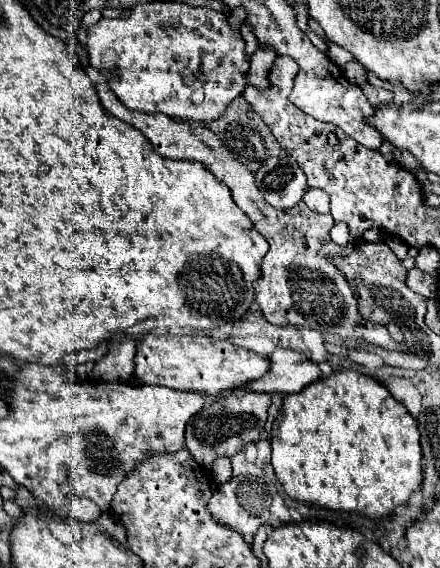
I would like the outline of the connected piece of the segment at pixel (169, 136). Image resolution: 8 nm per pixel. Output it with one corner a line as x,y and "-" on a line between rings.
106,78
96,82
96,92
98,92
100,104
116,118
138,128
152,142
154,150
160,156
202,162
206,168
212,170
212,174
220,182
224,182
232,190
232,198
238,204
238,208
242,208
250,216
250,220
254,222
254,228
270,244
270,250
262,260
262,276
254,284
256,302
270,324
280,328
292,326
292,328
318,330
326,334
324,340
334,346
340,346
346,340
364,340
376,346
384,346
388,350
410,352
406,346
390,338
384,324
366,320
360,314
358,300
350,284
346,282
346,276
334,266
334,260
350,256
356,250
356,246
362,242
362,238
350,238
346,246
336,244
330,238
330,228
334,226
332,216
312,212
304,202
298,202
288,210
278,210
270,206
254,186
254,172
250,172
244,164
240,164
234,156
230,156
230,150
220,142
220,138
206,124
170,120
170,116
166,114
146,116
142,112
130,112
114,96
114,92
110,92
110,84

